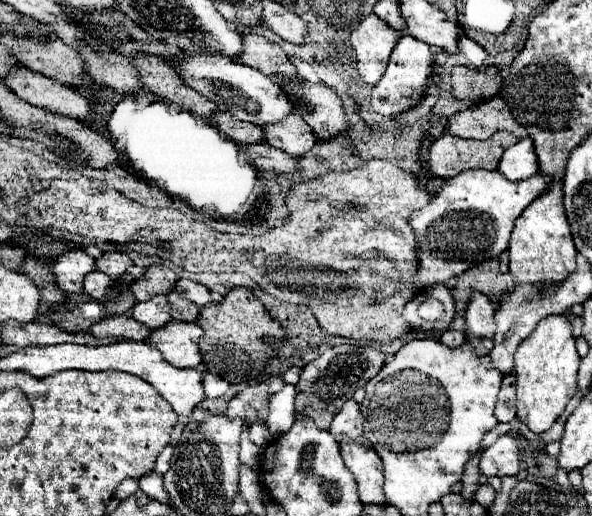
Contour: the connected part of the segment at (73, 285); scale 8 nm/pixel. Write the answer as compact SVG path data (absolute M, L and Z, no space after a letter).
M82 248L64 250L52 264L56 284L60 290L78 294L82 292L82 278L84 274L94 270L94 258L90 258Z

